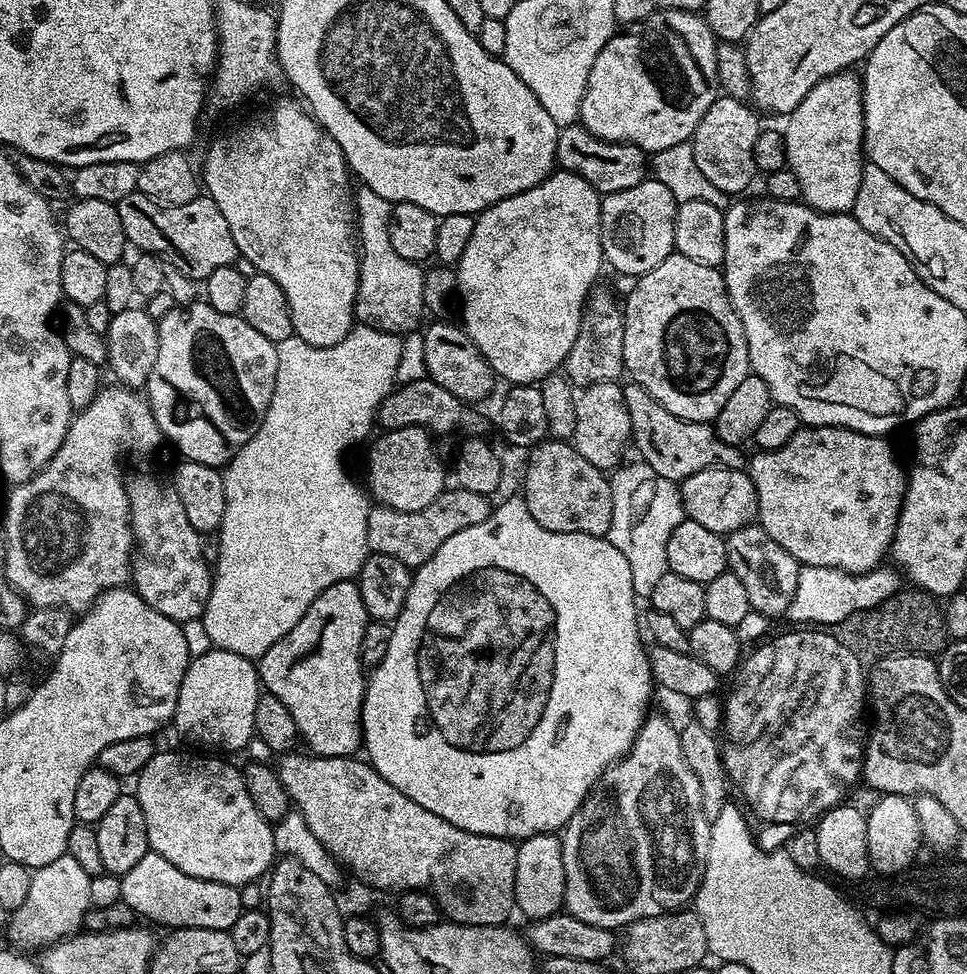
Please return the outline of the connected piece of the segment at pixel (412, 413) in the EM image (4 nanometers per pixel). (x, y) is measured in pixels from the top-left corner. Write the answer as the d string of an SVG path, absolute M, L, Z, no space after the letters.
M427 378L403 384L393 388L391 394L380 404L380 409L376 411L375 423L379 427L381 424L381 429L423 428L432 434L465 432L463 435L468 438L480 438L485 435L488 420L476 409L479 407L454 398L454 394L450 394L450 390L438 386L438 382Z

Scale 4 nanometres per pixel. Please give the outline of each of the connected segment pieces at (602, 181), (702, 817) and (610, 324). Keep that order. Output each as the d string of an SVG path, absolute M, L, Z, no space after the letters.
M579 122L560 128L556 143L556 163L563 171L586 178L586 182L590 182L590 186L594 186L594 190L601 194L630 190L630 186L638 186L646 179L650 168L649 157L638 146L598 138Z
M649 715L643 726L638 730L634 738L632 748L625 756L621 756L616 763L608 767L596 780L596 784L588 791L588 796L580 803L580 808L568 819L559 833L562 842L562 862L566 865L566 890L564 891L564 908L567 915L578 918L582 922L590 922L590 926L610 928L613 930L627 929L628 925L635 924L642 918L654 918L667 912L675 912L683 909L684 904L695 897L700 888L700 877L704 875L708 847L710 846L711 823L708 820L702 806L702 786L698 778L690 770L687 760L682 754L682 746L679 745L679 731L677 725L672 725L664 716Z
M593 287L584 302L584 316L580 319L578 338L574 338L574 346L570 346L570 354L562 365L563 375L580 390L602 382L616 382L621 379L619 376L625 375L624 309L610 289L600 287Z

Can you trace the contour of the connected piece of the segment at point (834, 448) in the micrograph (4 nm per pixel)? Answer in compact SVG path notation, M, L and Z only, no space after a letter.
M801 426L794 434L794 438L790 438L790 442L786 442L786 446L778 446L778 450L770 450L769 452L757 451L753 460L751 457L746 471L754 482L756 510L760 527L766 530L766 534L770 534L770 538L774 538L774 542L778 542L778 546L782 546L782 550L786 550L786 554L793 556L805 568L826 566L827 568L837 568L843 572L857 574L879 569L885 563L892 547L892 539L896 533L898 518L900 517L900 508L904 504L904 490L906 487L905 465L900 465L895 450L886 441L887 439L884 436L868 436L865 432L855 432L849 428Z

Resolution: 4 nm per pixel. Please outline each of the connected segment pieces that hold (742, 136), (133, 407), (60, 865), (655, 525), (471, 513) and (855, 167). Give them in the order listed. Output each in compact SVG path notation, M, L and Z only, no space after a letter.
M720 94L710 106L710 110L702 114L702 122L698 122L692 135L690 143L699 169L706 174L707 181L727 194L747 193L744 191L751 186L752 179L757 179L754 142L760 133L762 121L755 114L757 115L745 101Z
M101 387L90 406L73 415L58 454L41 472L24 484L15 485L4 508L6 578L33 609L63 608L69 614L83 614L106 590L127 585L132 571L134 543L129 524L128 490L124 476L127 452L152 452L162 444L160 427L147 399L135 388Z
M66 854L35 869L29 896L18 910L10 914L8 934L11 940L38 950L75 935L83 927L84 916L91 907L90 880L91 876L82 870L82 866Z
M625 463L615 469L611 477L612 517L606 539L622 550L622 558L630 562L630 578L637 597L648 598L654 590L654 582L669 572L666 542L670 542L674 526L681 524L686 517L677 481L662 478L649 464L635 463Z
M459 486L449 487L441 492L438 498L434 498L434 502L430 502L430 506L422 506L422 510L403 512L375 505L369 509L367 516L368 549L371 553L390 554L390 558L398 558L398 562L405 564L409 570L418 569L427 560L434 558L442 542L454 538L458 530L466 530L466 526L478 526L478 522L486 522L493 507L493 501L489 497L474 494L474 490Z
M849 70L823 79L787 120L783 133L788 168L798 179L803 203L817 212L849 213L864 165L863 85L859 75Z

